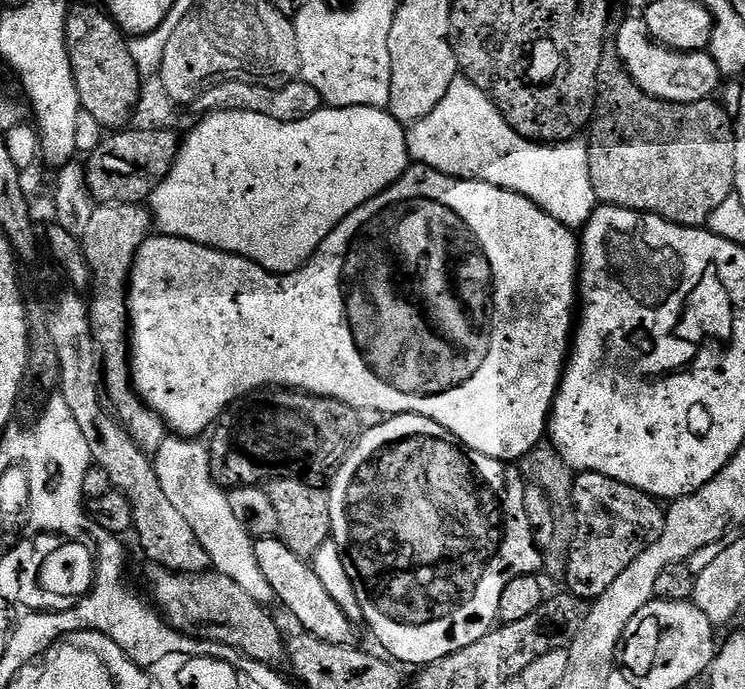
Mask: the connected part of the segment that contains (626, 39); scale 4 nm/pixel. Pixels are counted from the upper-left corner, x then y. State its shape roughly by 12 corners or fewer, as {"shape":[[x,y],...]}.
{"shape":[[639,15],[621,22],[614,52],[638,87],[689,104],[722,77],[707,51],[657,44]]}

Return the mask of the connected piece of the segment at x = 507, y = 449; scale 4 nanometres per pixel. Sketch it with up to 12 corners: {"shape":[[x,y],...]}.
{"shape":[[412,166],[296,272],[149,235],[175,435],[291,388],[541,447],[580,242]]}

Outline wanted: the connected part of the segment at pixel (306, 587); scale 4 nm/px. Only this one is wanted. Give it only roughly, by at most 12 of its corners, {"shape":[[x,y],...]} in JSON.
{"shape":[[256,540],[272,595],[307,635],[355,645],[357,625],[305,557]]}

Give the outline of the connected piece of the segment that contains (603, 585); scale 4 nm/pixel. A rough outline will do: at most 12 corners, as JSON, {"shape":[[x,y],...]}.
{"shape":[[572,480],[567,591],[591,602],[659,538],[665,509],[626,482]]}

